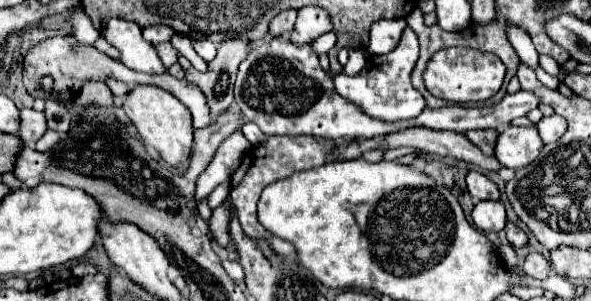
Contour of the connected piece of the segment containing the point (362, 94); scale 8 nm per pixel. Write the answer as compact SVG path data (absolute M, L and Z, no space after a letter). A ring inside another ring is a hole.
M406 27L400 45L390 53L368 56L364 69L358 75L346 73L334 75L336 91L344 99L362 107L362 111L370 117L387 122L415 118L426 107L424 97L410 83L410 73L414 69L416 59L418 59L418 37L410 27Z

